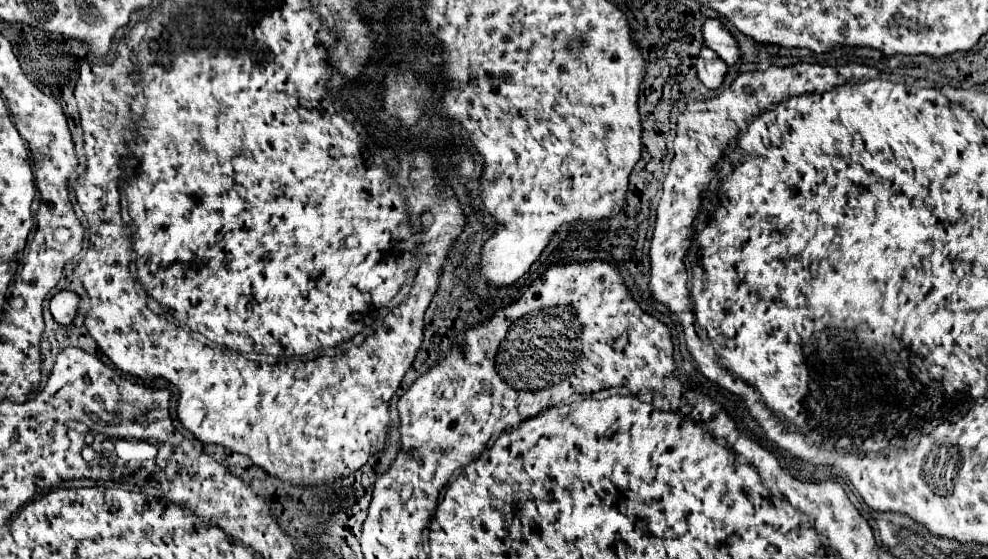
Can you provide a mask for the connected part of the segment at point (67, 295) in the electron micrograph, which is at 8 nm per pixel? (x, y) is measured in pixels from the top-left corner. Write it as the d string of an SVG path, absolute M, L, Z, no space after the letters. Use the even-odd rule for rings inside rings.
M59 291L51 299L51 315L61 325L69 325L73 321L77 307L79 307L79 297L73 291Z

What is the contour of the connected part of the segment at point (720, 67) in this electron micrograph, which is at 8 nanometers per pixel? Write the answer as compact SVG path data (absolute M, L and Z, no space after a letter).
M703 47L697 61L697 75L701 83L707 89L717 89L723 83L725 73L727 73L727 65L721 61L721 57L713 53L709 47Z

